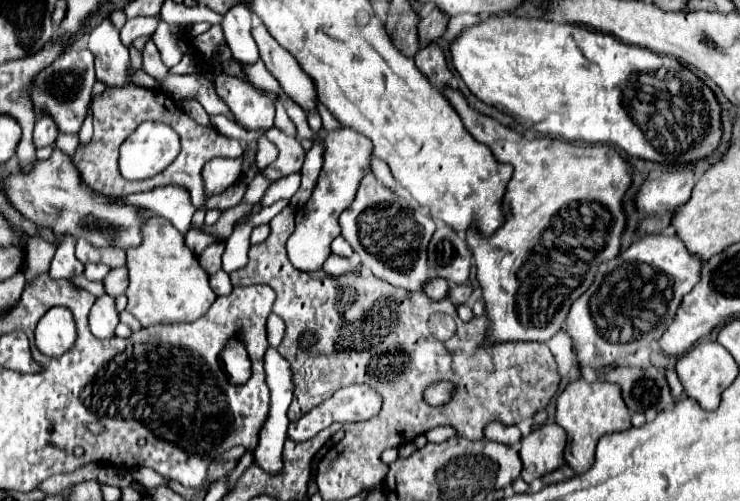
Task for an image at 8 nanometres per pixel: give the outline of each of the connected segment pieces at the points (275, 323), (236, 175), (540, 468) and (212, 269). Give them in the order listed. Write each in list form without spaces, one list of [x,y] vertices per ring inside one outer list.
[[[271,313],[267,321],[268,341],[270,346],[277,348],[285,334],[284,321],[274,313]]]
[[[245,155],[237,159],[225,159],[225,157],[215,157],[205,163],[201,177],[203,177],[203,189],[209,195],[223,193],[229,185],[237,183],[243,175],[243,161]]]
[[[545,423],[531,431],[527,437],[521,437],[521,461],[523,481],[539,479],[563,465],[563,449],[565,449],[567,437],[563,435],[563,429],[555,423]]]
[[[215,241],[209,247],[205,247],[203,253],[199,255],[199,263],[209,275],[213,275],[213,273],[217,273],[221,269],[223,251],[225,251],[225,241]]]

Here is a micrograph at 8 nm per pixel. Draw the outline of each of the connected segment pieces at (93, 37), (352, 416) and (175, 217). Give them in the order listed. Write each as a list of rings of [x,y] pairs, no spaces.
[[[105,19],[89,33],[89,51],[95,55],[95,73],[97,81],[107,87],[125,87],[137,85],[145,89],[159,89],[161,81],[147,75],[143,69],[129,69],[129,51],[119,39],[119,31]]]
[[[349,385],[349,387],[343,387],[343,389],[335,391],[335,395],[329,397],[329,399],[325,399],[321,405],[313,407],[307,415],[303,415],[303,419],[299,419],[299,423],[289,423],[287,439],[301,443],[301,441],[311,439],[321,429],[325,429],[325,427],[329,427],[333,423],[367,421],[373,415],[377,415],[379,409],[381,409],[381,399],[379,399],[379,395],[375,395],[375,391],[371,391],[371,387],[367,387],[367,385]]]
[[[179,185],[155,187],[149,193],[137,193],[137,195],[127,195],[127,197],[113,197],[113,199],[119,199],[119,203],[123,201],[133,207],[153,211],[155,215],[169,219],[183,235],[189,231],[191,217],[197,211],[195,205],[191,203],[189,191]]]

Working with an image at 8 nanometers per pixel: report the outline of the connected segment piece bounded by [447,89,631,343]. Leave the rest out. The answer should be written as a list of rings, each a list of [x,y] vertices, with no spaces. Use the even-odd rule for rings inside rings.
[[[447,89],[447,99],[463,119],[467,131],[479,143],[487,145],[497,161],[515,167],[503,199],[503,227],[491,237],[481,237],[475,229],[467,231],[477,263],[477,281],[485,301],[485,343],[547,341],[563,327],[571,303],[593,283],[597,267],[603,261],[617,257],[621,251],[621,235],[627,227],[623,197],[631,187],[629,165],[609,145],[579,147],[551,137],[527,141],[523,135],[501,125],[499,121],[471,109],[459,91]]]

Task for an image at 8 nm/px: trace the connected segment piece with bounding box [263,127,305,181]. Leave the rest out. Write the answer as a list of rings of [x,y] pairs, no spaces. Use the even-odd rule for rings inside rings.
[[[271,127],[265,137],[277,145],[279,149],[279,157],[263,171],[263,175],[269,179],[269,181],[275,181],[275,179],[281,179],[285,175],[291,175],[291,173],[299,173],[301,171],[301,165],[303,165],[303,159],[305,159],[305,151],[301,147],[301,143],[295,139],[295,137],[289,137],[285,135],[281,129],[277,127]]]

